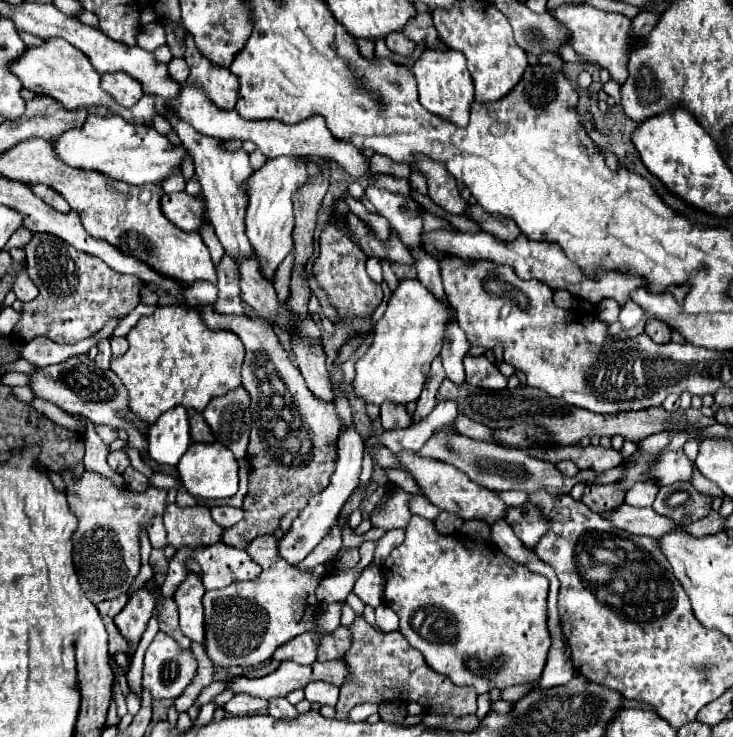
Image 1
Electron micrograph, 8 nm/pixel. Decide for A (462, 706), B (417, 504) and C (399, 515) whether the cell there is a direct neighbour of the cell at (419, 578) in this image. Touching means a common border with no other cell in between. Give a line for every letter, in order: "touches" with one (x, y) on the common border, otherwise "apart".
A: touches (434, 669)
B: touches (423, 517)
C: touches (409, 522)

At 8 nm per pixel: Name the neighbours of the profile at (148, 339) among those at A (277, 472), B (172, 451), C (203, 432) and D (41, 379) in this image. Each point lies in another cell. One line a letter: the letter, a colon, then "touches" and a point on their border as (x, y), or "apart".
A: touches (229, 331)
B: touches (167, 410)
C: touches (195, 409)
D: touches (123, 385)

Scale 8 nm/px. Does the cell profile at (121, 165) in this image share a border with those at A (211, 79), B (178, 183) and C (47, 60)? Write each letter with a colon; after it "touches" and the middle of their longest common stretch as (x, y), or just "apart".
A: apart
B: touches (168, 176)
C: touches (128, 121)

